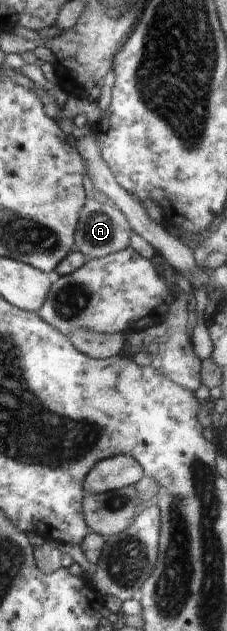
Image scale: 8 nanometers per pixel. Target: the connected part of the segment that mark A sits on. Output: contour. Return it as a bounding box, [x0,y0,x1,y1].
[74,198,133,260]

